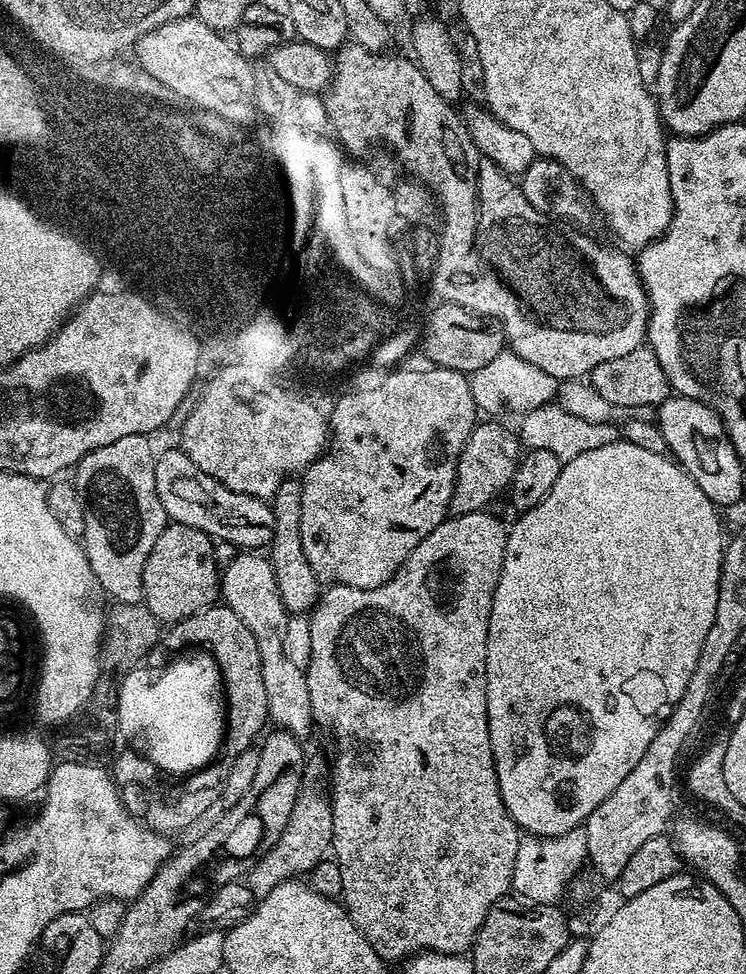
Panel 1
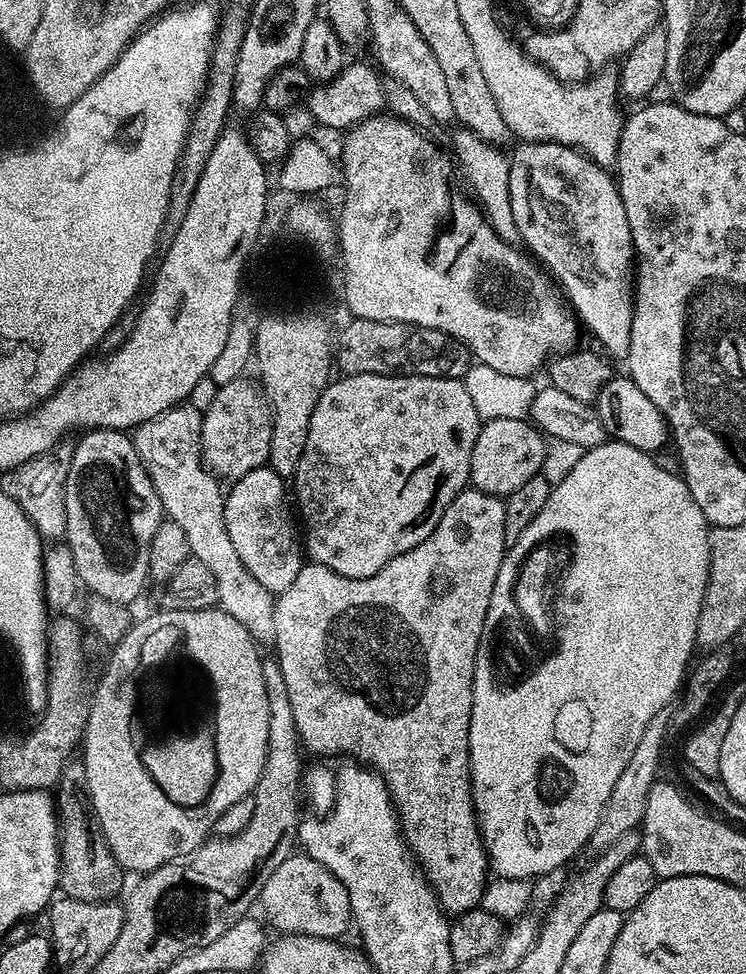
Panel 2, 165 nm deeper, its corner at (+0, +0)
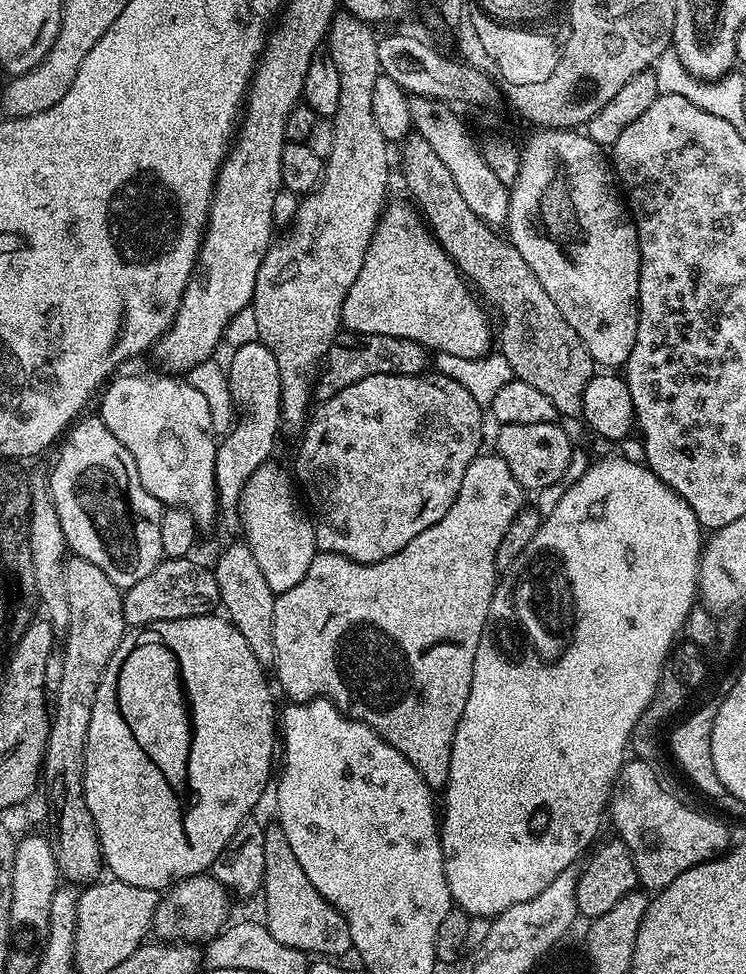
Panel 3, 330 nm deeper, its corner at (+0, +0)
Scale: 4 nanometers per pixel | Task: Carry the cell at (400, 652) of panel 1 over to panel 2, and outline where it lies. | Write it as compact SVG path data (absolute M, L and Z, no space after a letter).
M469 486L457 494L452 505L446 510L446 514L442 514L442 518L438 522L436 529L430 534L430 538L426 538L421 544L414 546L414 550L406 550L406 554L394 558L386 567L378 570L378 574L374 574L370 578L346 578L342 574L338 574L321 564L304 562L301 563L298 570L298 578L294 578L294 582L290 582L288 589L276 596L276 609L274 610L274 630L276 631L274 647L276 647L276 652L274 652L274 659L280 663L282 682L286 682L286 694L290 694L290 710L294 710L294 722L300 735L301 745L305 749L309 748L310 751L317 752L320 756L344 756L340 758L351 758L361 765L371 766L375 771L380 773L380 777L384 780L384 785L388 787L388 792L392 795L392 805L396 808L396 814L400 817L400 830L404 833L404 841L408 843L408 849L412 852L416 863L419 864L421 872L428 877L428 882L436 893L436 898L440 902L441 909L448 914L468 912L471 908L477 907L481 903L485 887L490 880L488 851L484 849L484 837L480 835L480 823L476 821L476 811L472 805L472 775L468 765L470 762L468 731L470 730L470 710L472 709L472 687L474 686L474 670L476 669L476 651L480 645L480 635L486 622L486 610L490 610L490 594L494 594L494 582L498 578L498 570L504 561L504 553L506 551L504 543L505 522L504 500L499 496L488 496L485 492L480 492L478 489Z

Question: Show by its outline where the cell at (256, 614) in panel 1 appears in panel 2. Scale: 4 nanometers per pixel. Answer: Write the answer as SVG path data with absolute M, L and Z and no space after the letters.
M176 405L175 408L157 416L155 420L141 424L133 431L135 449L138 450L140 461L143 462L144 468L148 471L148 477L158 494L160 505L164 507L165 517L182 526L182 531L186 534L186 539L189 542L191 555L198 562L203 562L209 568L210 574L214 574L218 586L219 607L234 618L238 618L238 622L242 622L242 626L246 626L246 630L250 630L250 634L257 642L264 642L264 640L272 642L276 639L276 631L274 630L276 596L270 590L266 590L266 586L262 586L262 582L258 582L258 578L254 578L254 574L250 574L250 570L246 570L242 558L238 558L238 550L234 550L234 542L230 542L230 534L226 530L226 522L224 521L226 496L223 491L220 493L221 481L209 471L203 462L201 450L202 420L203 413L195 405Z

